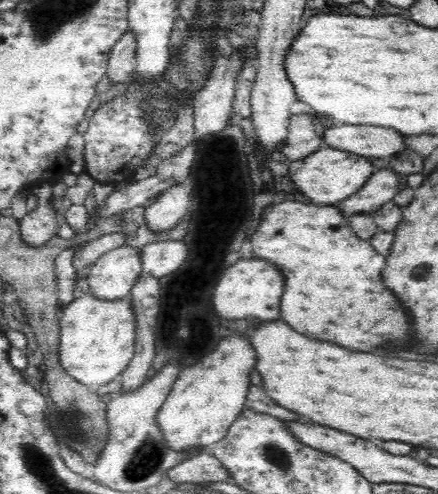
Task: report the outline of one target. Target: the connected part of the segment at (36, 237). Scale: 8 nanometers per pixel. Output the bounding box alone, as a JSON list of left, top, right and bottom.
[20,183,60,248]

